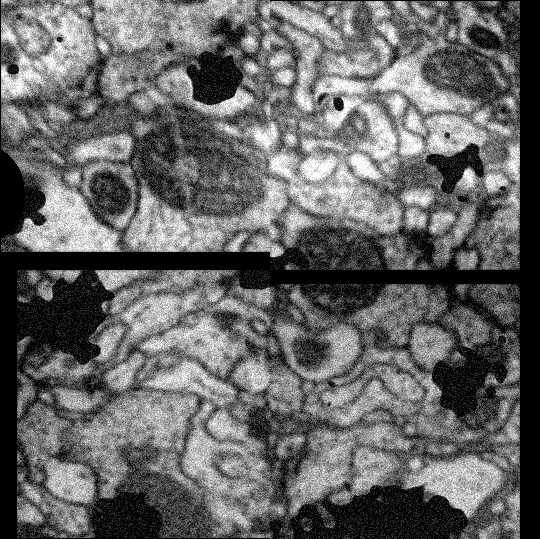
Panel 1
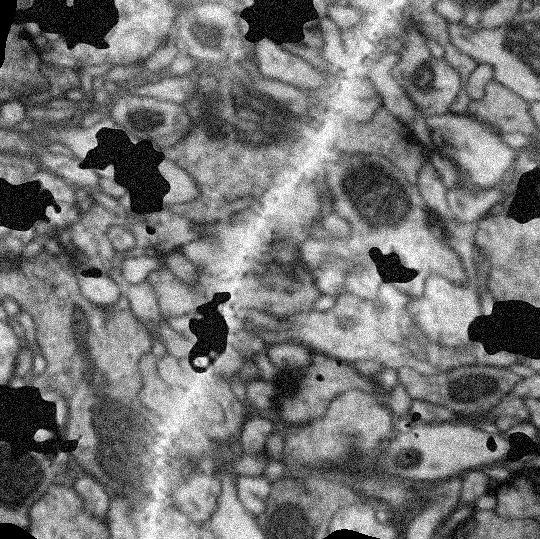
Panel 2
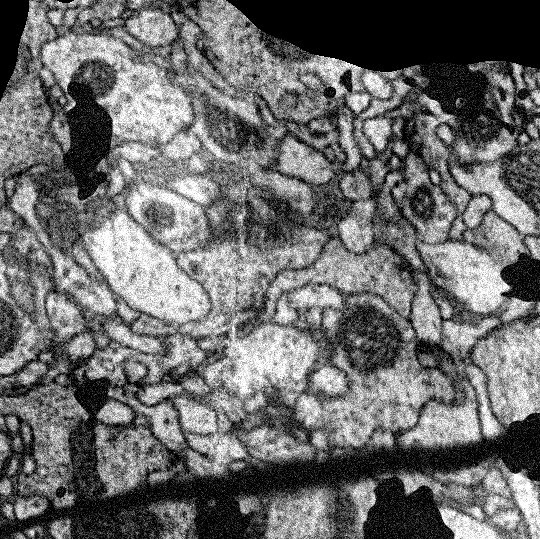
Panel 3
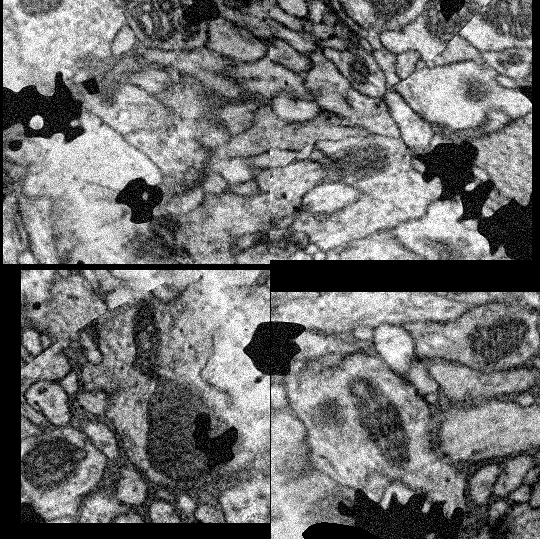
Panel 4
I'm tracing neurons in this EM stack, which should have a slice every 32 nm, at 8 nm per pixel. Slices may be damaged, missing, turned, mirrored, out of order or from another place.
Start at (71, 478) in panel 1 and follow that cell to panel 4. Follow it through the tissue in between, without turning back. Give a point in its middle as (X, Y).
(96, 401)

